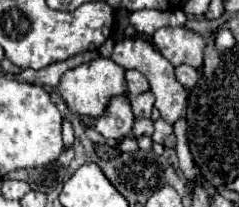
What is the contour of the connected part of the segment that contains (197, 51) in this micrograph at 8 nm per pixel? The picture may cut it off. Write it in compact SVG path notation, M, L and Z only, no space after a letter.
M166 26L166 28L160 28L154 32L152 42L158 48L158 52L166 60L170 60L174 66L178 66L178 64L188 64L194 68L202 66L206 40L192 30L186 30L182 26L178 26L178 28Z

